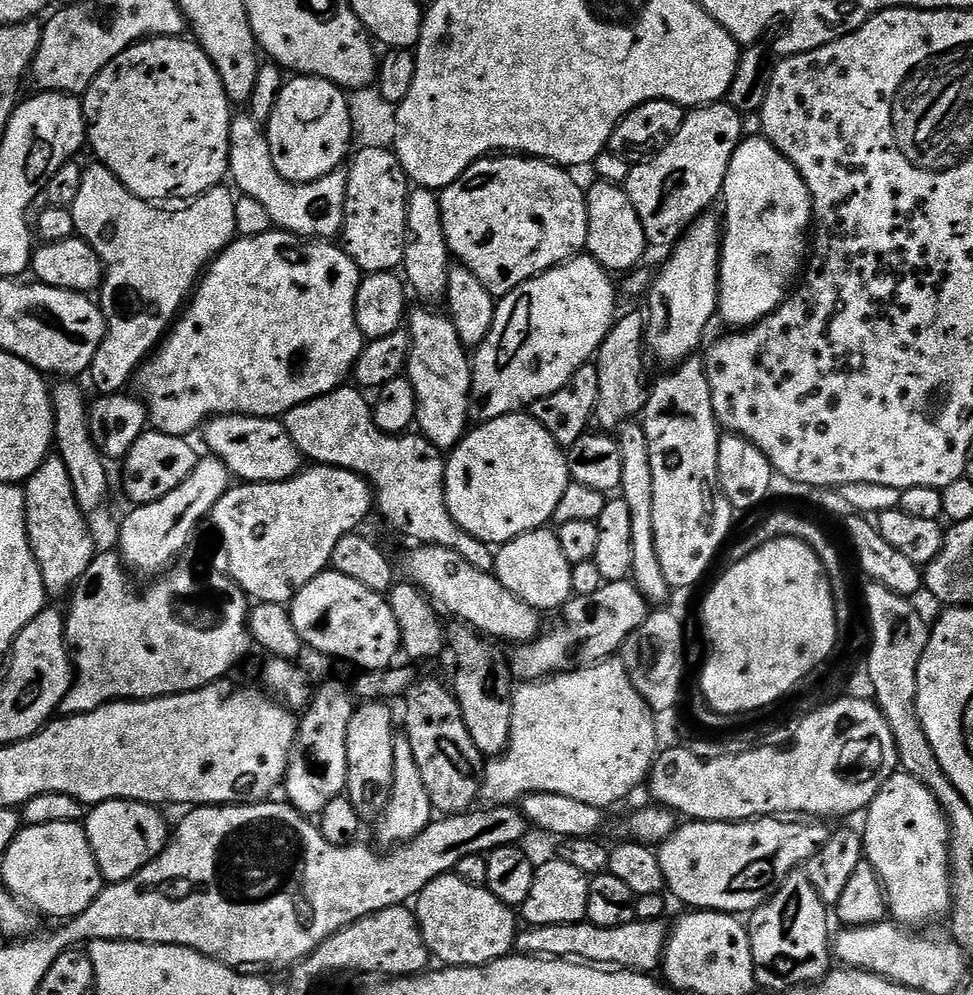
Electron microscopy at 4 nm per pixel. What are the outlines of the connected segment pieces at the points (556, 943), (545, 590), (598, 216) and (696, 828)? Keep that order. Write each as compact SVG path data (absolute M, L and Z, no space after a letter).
M663 919L633 920L617 928L599 928L587 922L559 924L545 928L529 927L518 936L518 948L529 956L545 958L571 958L576 962L587 962L592 966L615 966L620 970L631 970L652 974L661 967L664 946L670 935L669 925Z
M551 527L535 528L532 532L514 538L509 544L499 545L495 553L496 567L494 575L510 594L522 598L530 607L547 614L563 609L572 599L570 574L573 564L562 554L562 546L558 546L558 538Z
M596 182L596 185L586 192L588 201L588 242L586 245L587 255L593 256L603 268L607 268L609 273L627 274L637 267L636 264L644 256L644 251L649 251L650 245L646 234L642 230L642 222L630 202L630 198L624 193L623 187L619 184L606 184Z
M761 818L758 820L742 820L739 822L714 822L713 820L693 820L691 822L681 823L675 830L666 837L658 846L658 855L660 857L660 865L662 866L662 874L664 875L664 883L667 891L673 892L682 903L688 904L692 910L707 910L709 912L726 912L729 914L750 914L756 908L761 908L765 900L768 899L770 893L780 887L780 883L788 877L793 870L799 869L801 866L807 865L811 858L819 848L828 840L830 835L829 829L824 829L820 822L800 822L804 824L791 824L788 818Z

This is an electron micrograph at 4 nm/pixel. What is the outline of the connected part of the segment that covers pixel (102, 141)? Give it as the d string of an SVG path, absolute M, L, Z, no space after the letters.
M158 36L155 38L145 38L139 44L132 45L110 66L106 66L94 78L94 82L83 93L82 103L84 106L84 123L86 125L86 140L96 151L95 159L101 164L105 164L112 173L122 181L138 198L149 202L168 202L164 200L184 200L180 202L191 202L204 192L210 191L221 183L220 180L229 175L228 171L228 143L230 142L230 126L234 115L233 105L230 103L228 95L224 92L222 82L218 78L218 70L210 62L210 58L202 51L199 44L188 38L173 38L171 36Z

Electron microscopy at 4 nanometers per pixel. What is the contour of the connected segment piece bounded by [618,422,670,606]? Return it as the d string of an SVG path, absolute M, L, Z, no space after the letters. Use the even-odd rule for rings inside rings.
M629 422L618 430L622 450L622 482L618 492L630 510L630 527L634 537L634 558L631 581L652 606L664 606L670 595L666 574L658 563L658 550L654 546L654 506L656 505L656 475L650 470L650 446L646 442L644 425Z

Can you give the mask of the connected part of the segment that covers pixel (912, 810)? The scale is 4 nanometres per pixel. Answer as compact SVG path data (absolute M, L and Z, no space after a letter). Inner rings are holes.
M902 770L895 774L889 775L885 784L881 783L876 790L876 796L872 799L871 804L866 809L866 815L863 817L864 828L862 827L862 835L864 837L864 855L867 863L874 866L874 870L878 874L880 883L884 886L884 895L886 897L886 908L890 913L891 919L901 926L928 926L931 920L936 920L940 915L947 913L952 906L952 881L948 875L948 820L944 816L944 812L938 806L938 802L934 798L934 794L930 794L930 790L926 790L926 786L922 786L922 782L918 782L918 778L914 778L910 774L906 774Z

